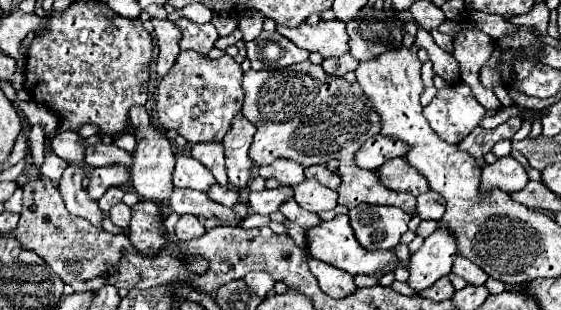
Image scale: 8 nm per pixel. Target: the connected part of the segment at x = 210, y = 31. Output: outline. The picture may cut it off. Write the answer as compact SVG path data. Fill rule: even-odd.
M177 19L175 25L179 25L179 29L183 31L183 39L181 39L181 49L193 49L197 51L201 57L207 57L207 53L213 49L215 39L219 39L213 23L205 23L205 25L197 25L189 19Z

